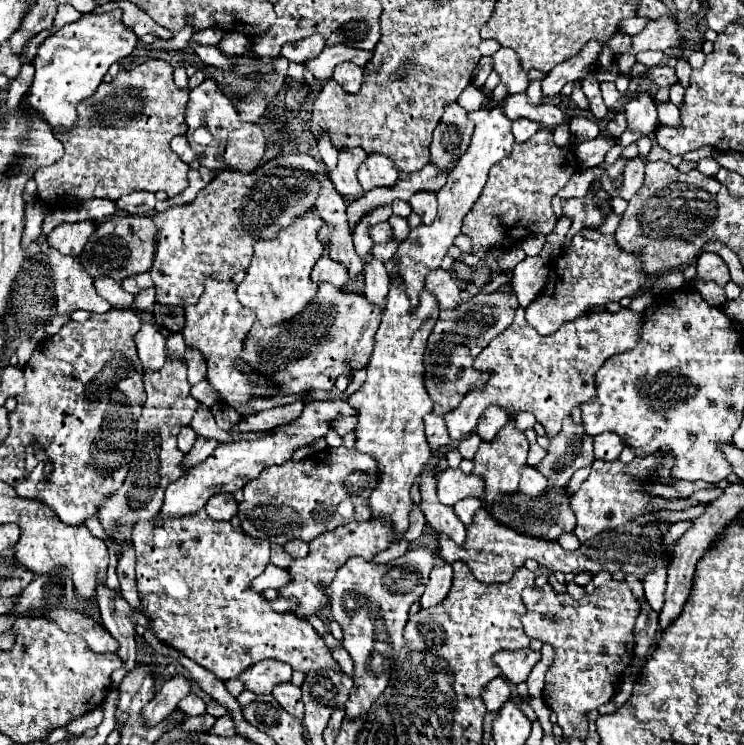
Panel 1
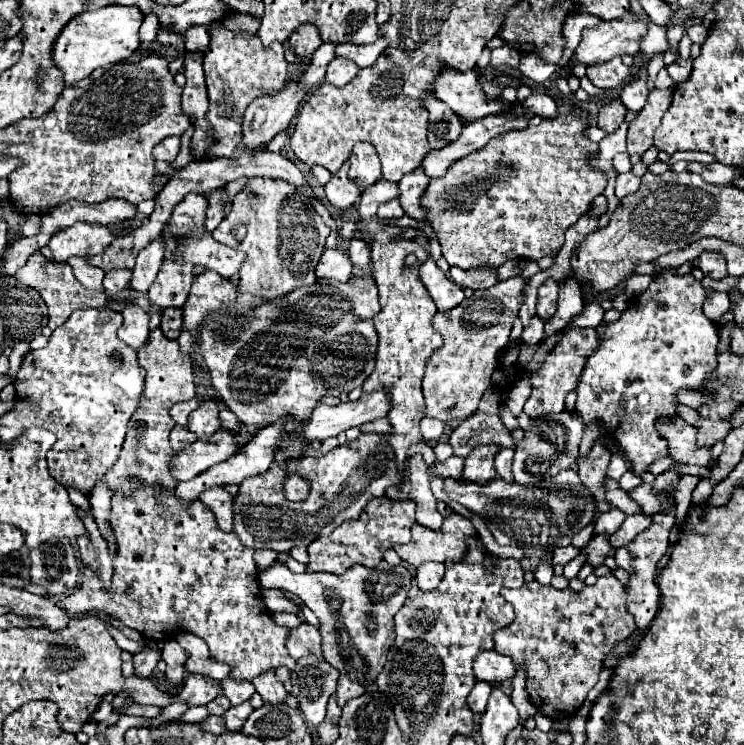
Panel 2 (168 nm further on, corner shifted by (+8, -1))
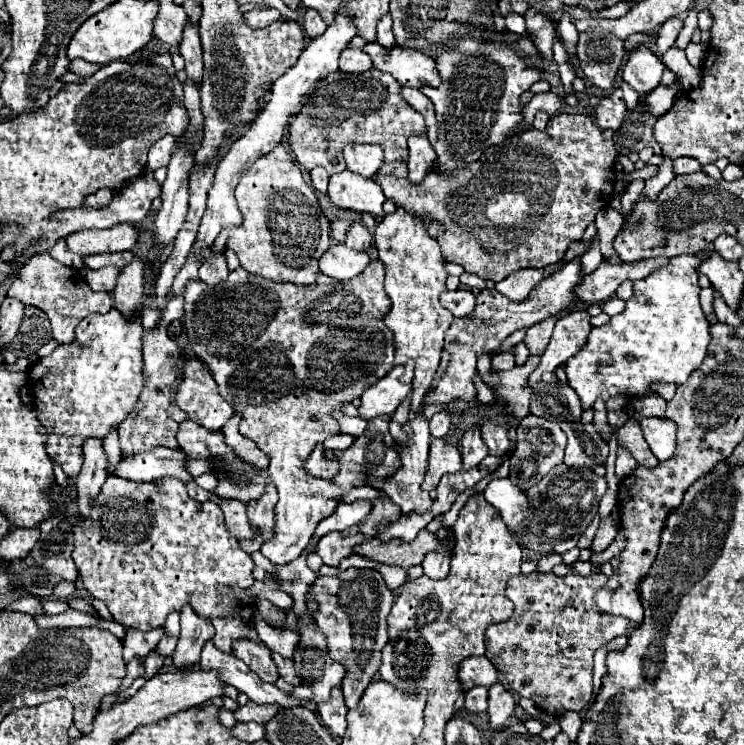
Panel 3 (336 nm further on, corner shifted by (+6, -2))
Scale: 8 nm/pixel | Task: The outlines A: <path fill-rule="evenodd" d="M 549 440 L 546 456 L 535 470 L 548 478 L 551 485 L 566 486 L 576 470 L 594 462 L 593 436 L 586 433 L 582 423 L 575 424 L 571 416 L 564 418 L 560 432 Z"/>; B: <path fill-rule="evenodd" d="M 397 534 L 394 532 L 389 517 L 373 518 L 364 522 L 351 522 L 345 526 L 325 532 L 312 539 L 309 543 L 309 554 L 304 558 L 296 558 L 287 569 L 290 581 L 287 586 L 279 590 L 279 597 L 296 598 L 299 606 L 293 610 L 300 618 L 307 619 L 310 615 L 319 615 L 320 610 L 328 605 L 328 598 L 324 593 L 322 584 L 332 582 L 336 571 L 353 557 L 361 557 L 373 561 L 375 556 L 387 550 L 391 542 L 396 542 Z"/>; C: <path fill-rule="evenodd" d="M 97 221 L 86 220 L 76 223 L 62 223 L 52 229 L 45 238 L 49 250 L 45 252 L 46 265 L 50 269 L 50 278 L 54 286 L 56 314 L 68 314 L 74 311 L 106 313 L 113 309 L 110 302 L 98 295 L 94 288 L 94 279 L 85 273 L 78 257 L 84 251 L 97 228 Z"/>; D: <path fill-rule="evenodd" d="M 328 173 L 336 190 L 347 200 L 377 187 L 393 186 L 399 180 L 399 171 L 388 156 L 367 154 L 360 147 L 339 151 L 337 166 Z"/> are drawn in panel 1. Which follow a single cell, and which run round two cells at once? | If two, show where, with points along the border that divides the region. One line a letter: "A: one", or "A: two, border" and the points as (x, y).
A: one
B: one
C: two, border (49, 247), (56, 249), (60, 253), (77, 258)
D: two, border (367, 154), (356, 170), (357, 181), (363, 192)

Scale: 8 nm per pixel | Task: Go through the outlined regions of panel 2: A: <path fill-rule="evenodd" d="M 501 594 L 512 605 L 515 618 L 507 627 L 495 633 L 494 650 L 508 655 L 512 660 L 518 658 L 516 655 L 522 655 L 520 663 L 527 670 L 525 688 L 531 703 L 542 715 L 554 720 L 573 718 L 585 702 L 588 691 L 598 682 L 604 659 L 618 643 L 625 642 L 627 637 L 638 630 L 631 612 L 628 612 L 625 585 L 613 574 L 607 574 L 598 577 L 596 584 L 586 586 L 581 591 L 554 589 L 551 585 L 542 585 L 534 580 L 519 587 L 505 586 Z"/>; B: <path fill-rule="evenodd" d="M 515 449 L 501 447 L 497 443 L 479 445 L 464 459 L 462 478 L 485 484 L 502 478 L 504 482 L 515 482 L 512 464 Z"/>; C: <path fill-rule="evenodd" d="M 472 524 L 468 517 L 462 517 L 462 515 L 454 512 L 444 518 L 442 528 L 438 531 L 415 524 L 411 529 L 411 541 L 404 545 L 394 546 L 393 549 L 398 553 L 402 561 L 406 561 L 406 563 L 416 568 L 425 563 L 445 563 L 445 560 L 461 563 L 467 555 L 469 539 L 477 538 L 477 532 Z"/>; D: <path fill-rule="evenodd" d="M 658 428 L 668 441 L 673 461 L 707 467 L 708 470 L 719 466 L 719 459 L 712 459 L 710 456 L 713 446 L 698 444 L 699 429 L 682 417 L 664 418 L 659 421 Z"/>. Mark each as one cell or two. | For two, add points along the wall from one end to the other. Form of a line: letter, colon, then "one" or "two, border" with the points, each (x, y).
A: one
B: two, border (501, 447), (493, 458), (493, 463), (499, 477)
C: one
D: one

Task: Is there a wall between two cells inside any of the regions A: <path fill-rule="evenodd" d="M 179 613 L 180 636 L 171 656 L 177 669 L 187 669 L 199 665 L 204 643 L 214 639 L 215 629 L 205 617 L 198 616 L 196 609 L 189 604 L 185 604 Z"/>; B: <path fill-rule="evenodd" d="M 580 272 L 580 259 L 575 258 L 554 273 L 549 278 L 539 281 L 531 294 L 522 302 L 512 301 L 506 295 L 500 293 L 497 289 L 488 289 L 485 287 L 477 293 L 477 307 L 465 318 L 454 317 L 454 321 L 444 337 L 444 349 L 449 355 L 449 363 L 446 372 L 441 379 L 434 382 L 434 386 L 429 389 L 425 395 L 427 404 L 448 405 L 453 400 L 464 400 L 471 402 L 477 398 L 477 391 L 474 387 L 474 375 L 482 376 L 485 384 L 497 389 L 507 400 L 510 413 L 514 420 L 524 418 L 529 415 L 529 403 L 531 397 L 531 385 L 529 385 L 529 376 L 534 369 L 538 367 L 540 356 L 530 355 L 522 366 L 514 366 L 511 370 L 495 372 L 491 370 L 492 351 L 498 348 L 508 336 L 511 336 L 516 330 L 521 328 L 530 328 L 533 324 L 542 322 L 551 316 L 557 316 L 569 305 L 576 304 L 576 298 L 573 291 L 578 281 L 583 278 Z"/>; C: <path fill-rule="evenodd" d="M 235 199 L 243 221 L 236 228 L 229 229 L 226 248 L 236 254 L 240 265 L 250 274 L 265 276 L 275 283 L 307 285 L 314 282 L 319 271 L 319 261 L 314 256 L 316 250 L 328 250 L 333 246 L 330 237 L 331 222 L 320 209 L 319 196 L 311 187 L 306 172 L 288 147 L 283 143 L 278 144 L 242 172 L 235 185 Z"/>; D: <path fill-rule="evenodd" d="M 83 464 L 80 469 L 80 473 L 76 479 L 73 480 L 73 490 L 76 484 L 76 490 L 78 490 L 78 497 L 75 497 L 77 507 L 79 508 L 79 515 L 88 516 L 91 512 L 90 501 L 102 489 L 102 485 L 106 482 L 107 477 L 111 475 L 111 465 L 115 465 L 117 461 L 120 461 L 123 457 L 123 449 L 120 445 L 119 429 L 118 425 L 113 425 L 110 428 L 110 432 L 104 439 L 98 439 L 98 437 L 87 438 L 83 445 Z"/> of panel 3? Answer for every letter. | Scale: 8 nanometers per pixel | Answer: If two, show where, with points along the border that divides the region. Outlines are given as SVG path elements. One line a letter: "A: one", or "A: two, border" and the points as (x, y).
A: one
B: two, border (489, 357), (486, 354), (480, 354), (476, 358), (477, 373)
C: one
D: two, border (103, 439), (102, 444), (107, 458), (107, 476)

